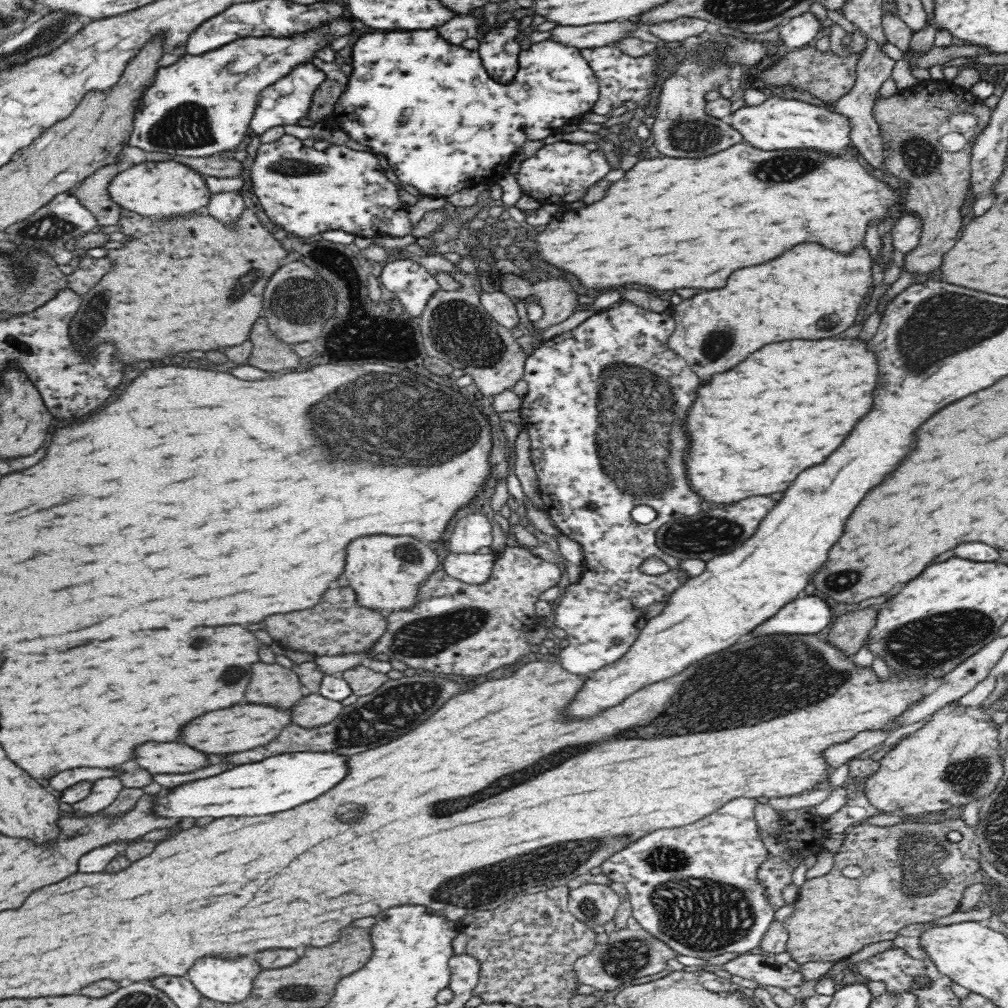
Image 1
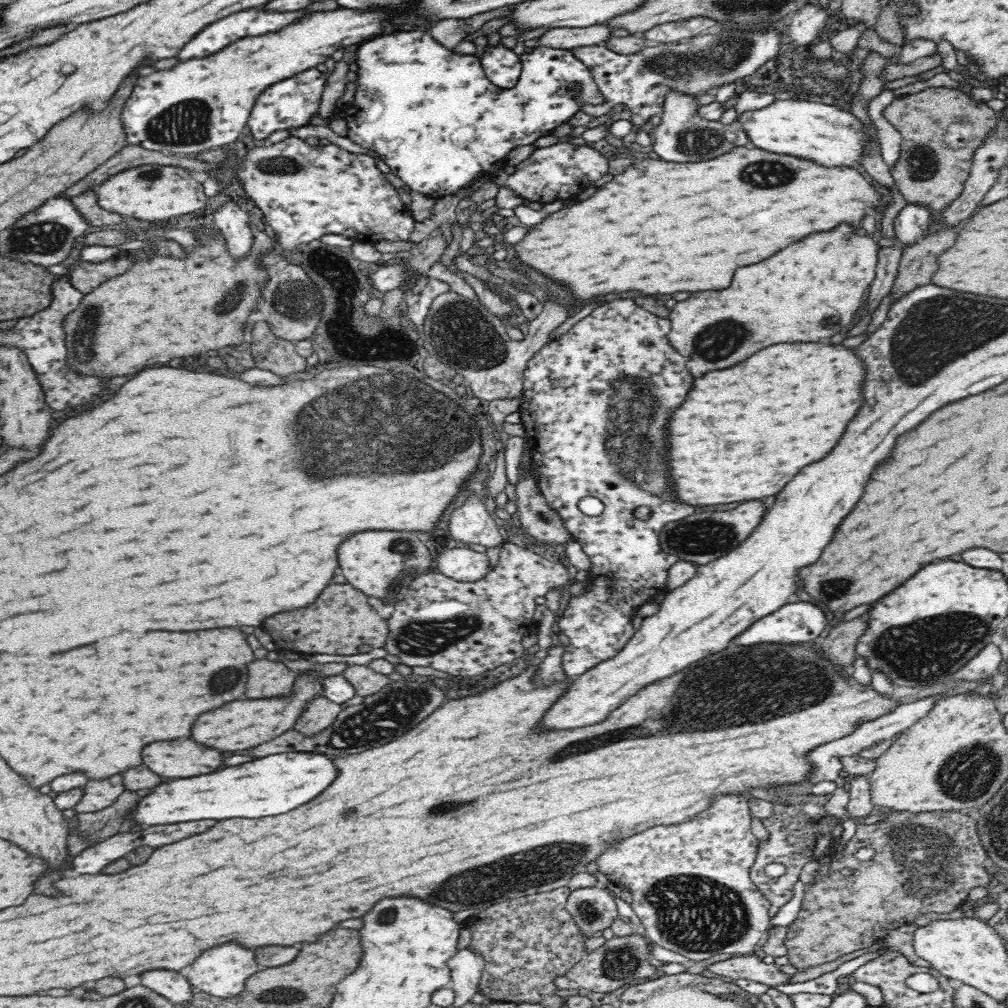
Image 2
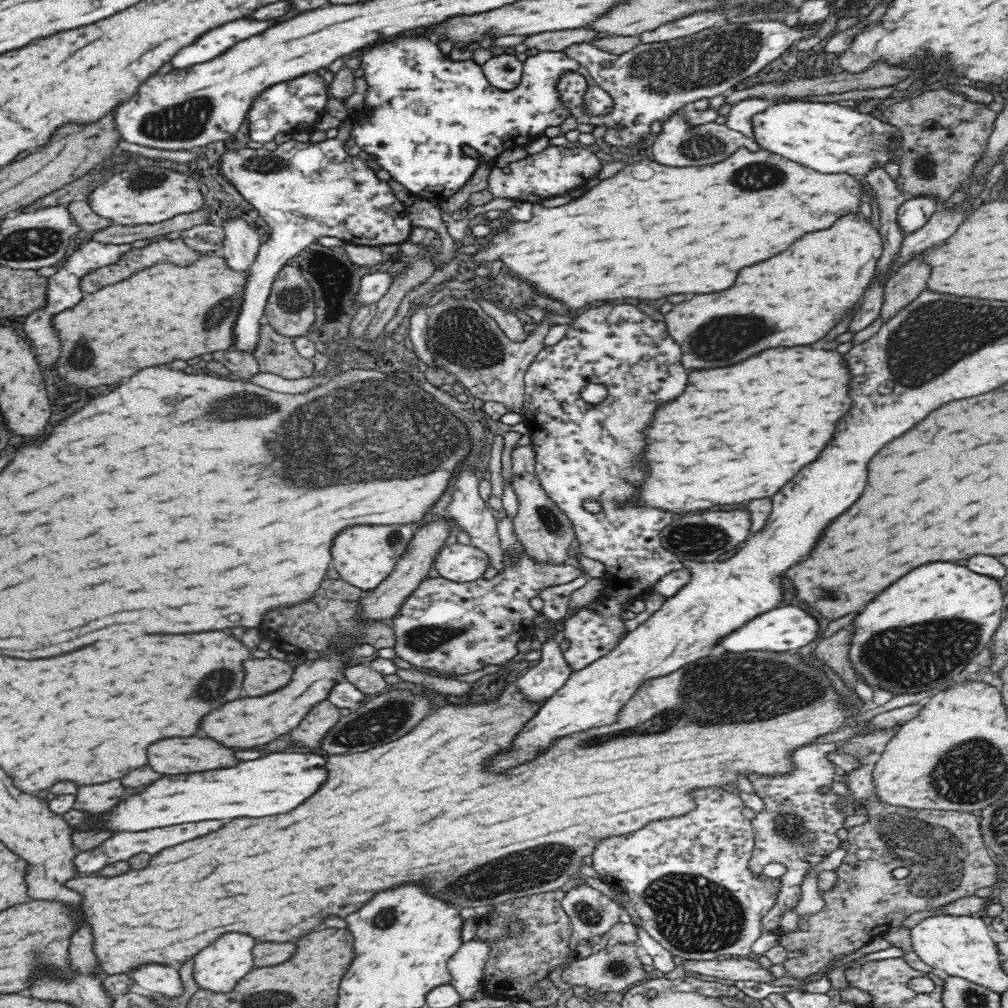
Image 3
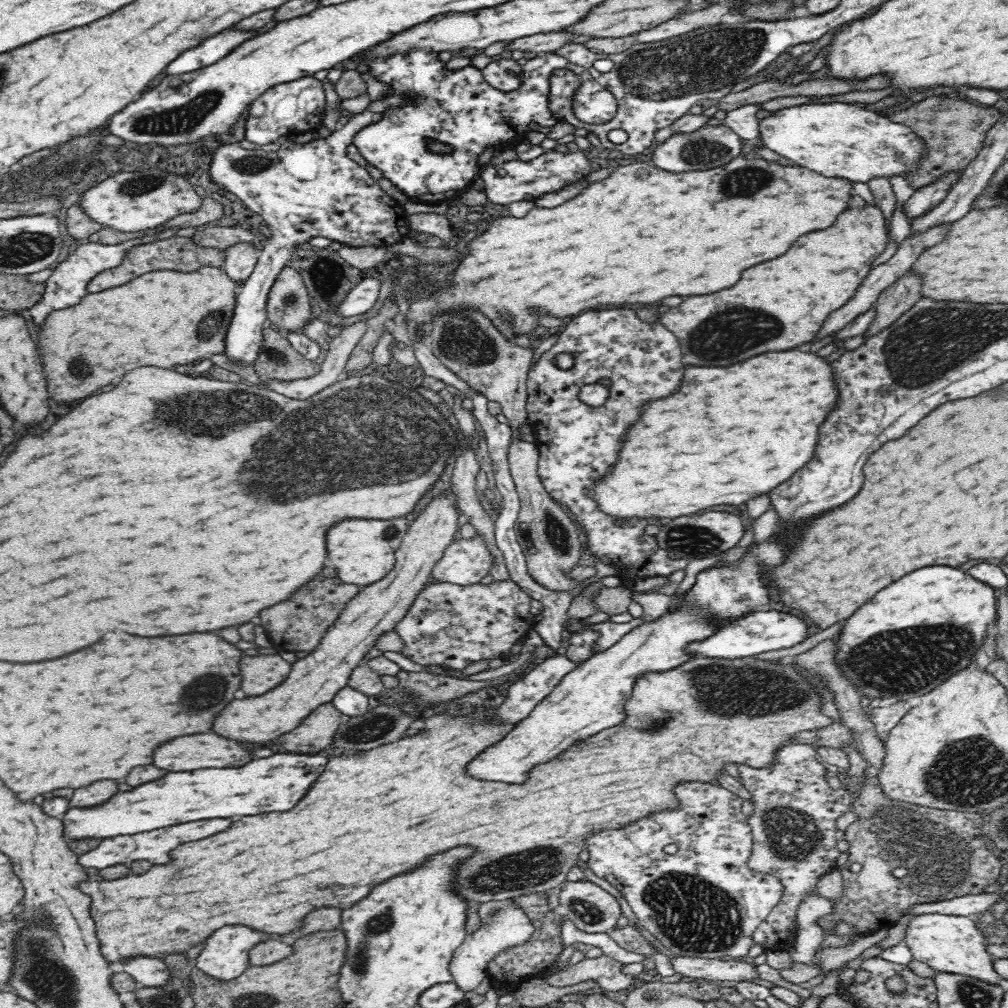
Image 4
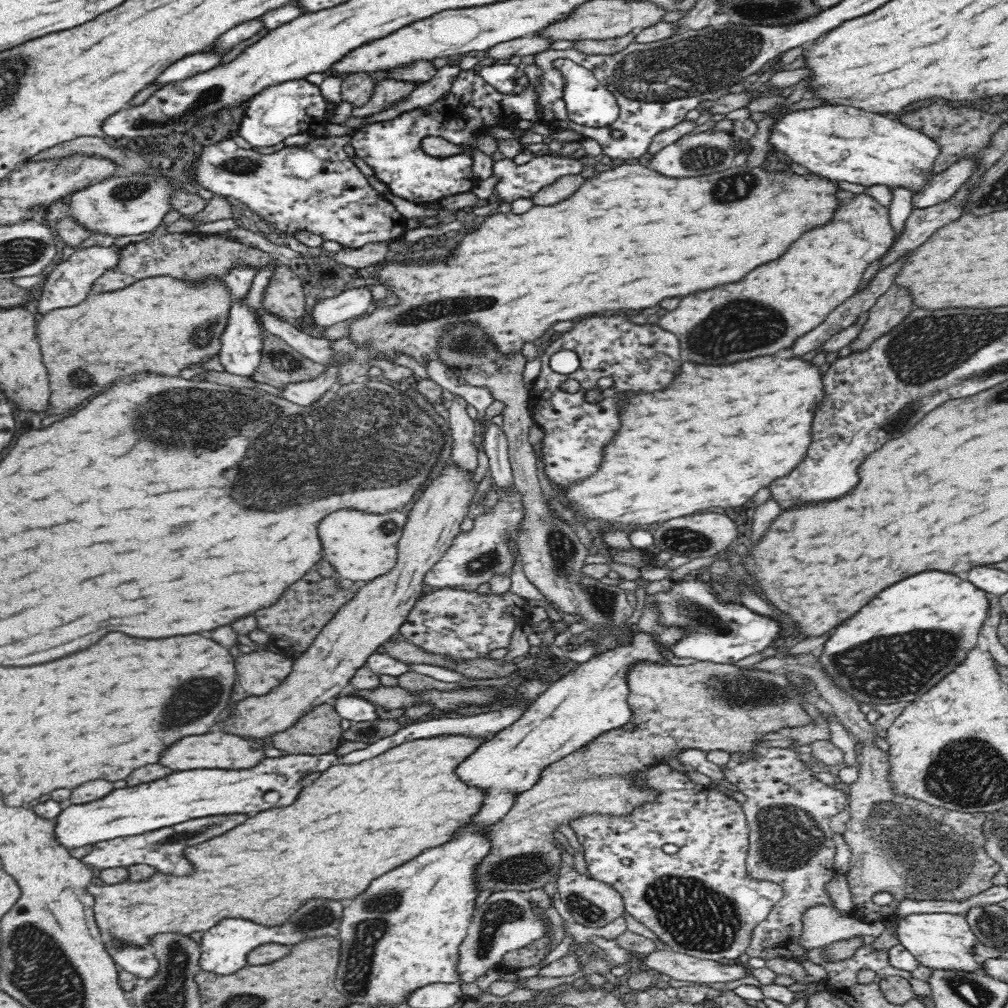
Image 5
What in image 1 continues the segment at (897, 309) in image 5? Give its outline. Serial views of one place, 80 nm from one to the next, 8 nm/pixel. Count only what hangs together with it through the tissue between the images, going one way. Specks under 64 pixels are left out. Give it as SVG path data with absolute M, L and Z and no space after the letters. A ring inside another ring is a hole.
M932 80L897 91L890 98L880 99L877 96L873 108L884 142L888 173L904 181L907 187L904 201L906 208L921 217L923 222L919 243L910 252L904 253L903 257L902 270L914 275L914 281L910 285L936 281L936 274L933 272L941 268L943 256L956 244L958 232L961 232L960 228L963 228L966 221L961 215L961 207L969 190L975 137L990 122L993 111L978 97L970 95L968 90L960 89L954 84L951 88L926 88L925 85L930 82ZM958 112L973 114L977 124L974 136L960 152L948 152L941 145L938 129Z

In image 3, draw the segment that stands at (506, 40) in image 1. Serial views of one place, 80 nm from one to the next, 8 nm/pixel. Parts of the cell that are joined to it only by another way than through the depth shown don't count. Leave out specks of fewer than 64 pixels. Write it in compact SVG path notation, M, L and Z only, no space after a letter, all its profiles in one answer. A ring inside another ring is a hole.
M494 55L481 67L486 80L501 91L512 91L523 80L523 63L517 55Z

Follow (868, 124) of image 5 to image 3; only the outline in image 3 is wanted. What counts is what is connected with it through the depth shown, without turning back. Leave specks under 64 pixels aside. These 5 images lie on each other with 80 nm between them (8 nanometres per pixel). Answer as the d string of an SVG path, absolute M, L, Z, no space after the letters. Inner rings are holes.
M809 101L771 104L768 110L752 117L753 139L766 151L824 174L846 172L850 176L866 176L874 168L884 168L889 161L896 160L900 164L904 158L901 130L848 104L850 106ZM895 142L899 143L897 147L893 147Z

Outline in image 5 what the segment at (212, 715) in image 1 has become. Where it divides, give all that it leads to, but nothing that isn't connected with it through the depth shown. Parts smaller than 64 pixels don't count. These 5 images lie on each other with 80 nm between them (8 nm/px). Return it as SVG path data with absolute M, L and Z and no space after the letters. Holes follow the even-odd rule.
M454 463L445 464L440 474L422 490L408 512L402 536L397 544L396 564L382 576L377 576L369 583L359 586L356 594L340 607L334 618L316 636L312 645L299 658L296 658L292 672L283 680L283 684L265 696L250 696L238 702L232 716L226 722L222 722L220 728L224 732L232 732L232 734L248 739L266 738L266 736L290 728L300 716L304 716L316 706L331 703L350 688L351 678L356 671L367 665L368 658L376 653L379 646L383 646L400 632L409 612L423 595L425 574L440 560L441 556L453 545L453 540L461 533L460 524L466 518L468 509L474 502L473 499L478 492L477 485L474 472L468 472Z

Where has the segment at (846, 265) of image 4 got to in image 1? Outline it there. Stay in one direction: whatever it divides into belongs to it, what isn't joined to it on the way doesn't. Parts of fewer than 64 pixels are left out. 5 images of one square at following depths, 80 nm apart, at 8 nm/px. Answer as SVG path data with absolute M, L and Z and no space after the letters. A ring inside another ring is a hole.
M798 244L776 260L736 270L730 276L728 286L720 290L706 290L690 300L682 300L680 304L672 306L674 329L668 338L668 346L688 363L698 377L710 380L712 374L734 368L748 354L760 350L766 344L796 338L832 338L834 334L844 332L856 322L860 306L866 303L868 289L873 288L873 262L874 258L864 246L858 246L856 250L852 250L852 254L844 256L830 248L824 248L822 244Z

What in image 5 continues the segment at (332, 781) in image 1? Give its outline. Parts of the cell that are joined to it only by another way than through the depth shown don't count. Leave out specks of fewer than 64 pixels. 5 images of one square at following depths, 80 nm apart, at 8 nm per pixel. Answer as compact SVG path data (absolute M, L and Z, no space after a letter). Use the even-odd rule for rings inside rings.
M292 754L281 758L266 758L260 766L254 766L250 770L218 770L218 768L200 768L200 770L190 770L190 772L174 772L162 780L150 782L150 784L140 784L134 788L120 788L109 792L98 800L92 800L86 804L72 804L61 810L60 814L54 818L54 838L56 843L65 849L80 848L87 844L112 840L118 837L136 836L143 832L166 828L190 818L200 818L200 816L212 816L212 814L256 814L274 806L288 806L294 802L296 796L302 789L300 778L311 770L326 770L334 765L335 757L329 755ZM266 792L278 792L280 798L278 802L264 802Z

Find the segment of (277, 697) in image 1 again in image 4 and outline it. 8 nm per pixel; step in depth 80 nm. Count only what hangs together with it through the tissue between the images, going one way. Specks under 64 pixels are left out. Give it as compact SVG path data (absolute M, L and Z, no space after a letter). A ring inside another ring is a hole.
M278 654L246 656L240 660L242 690L247 697L264 695L286 680L291 666L290 662Z

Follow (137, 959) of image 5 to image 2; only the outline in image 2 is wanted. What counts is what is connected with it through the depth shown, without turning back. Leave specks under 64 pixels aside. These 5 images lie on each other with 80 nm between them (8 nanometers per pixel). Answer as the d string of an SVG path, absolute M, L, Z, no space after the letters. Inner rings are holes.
M168 970L144 972L144 976L140 976L140 985L166 997L174 1005L187 1005L196 991L183 974Z

